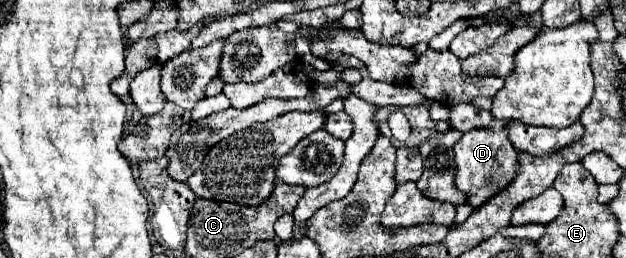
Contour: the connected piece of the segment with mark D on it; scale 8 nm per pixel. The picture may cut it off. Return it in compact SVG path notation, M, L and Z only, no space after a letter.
M473 129L463 133L463 137L453 147L455 153L455 187L467 195L465 205L473 211L485 205L495 193L503 191L517 175L519 157L507 139L507 129L489 131L489 129Z

